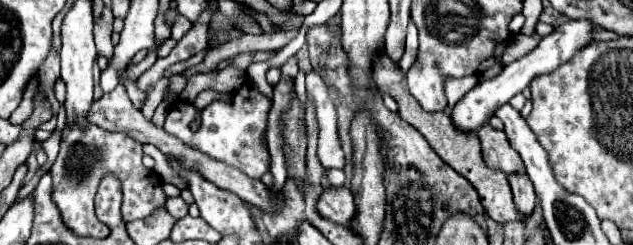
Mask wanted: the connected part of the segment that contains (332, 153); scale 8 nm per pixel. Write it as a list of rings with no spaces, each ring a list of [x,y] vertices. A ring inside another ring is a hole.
[[[311,71],[305,78],[306,89],[315,99],[315,111],[319,119],[319,161],[323,167],[343,169],[345,155],[337,139],[337,111],[329,97],[327,85],[317,71]]]

